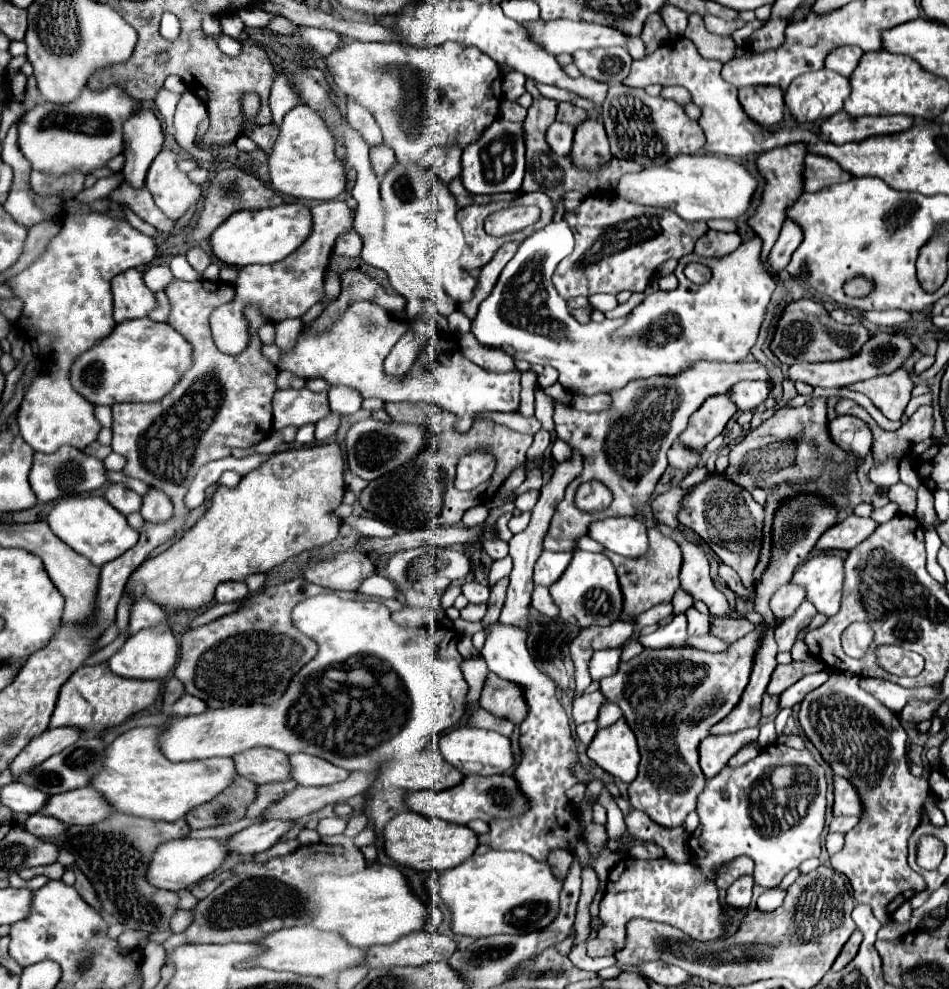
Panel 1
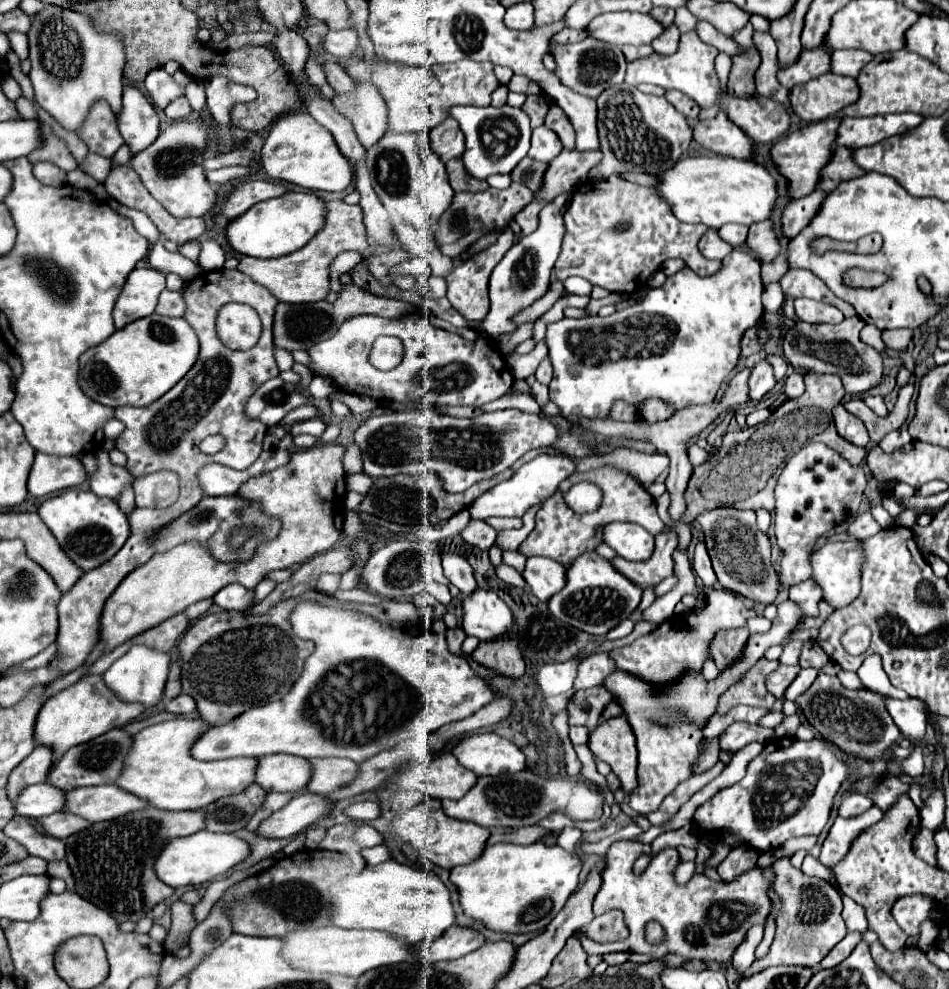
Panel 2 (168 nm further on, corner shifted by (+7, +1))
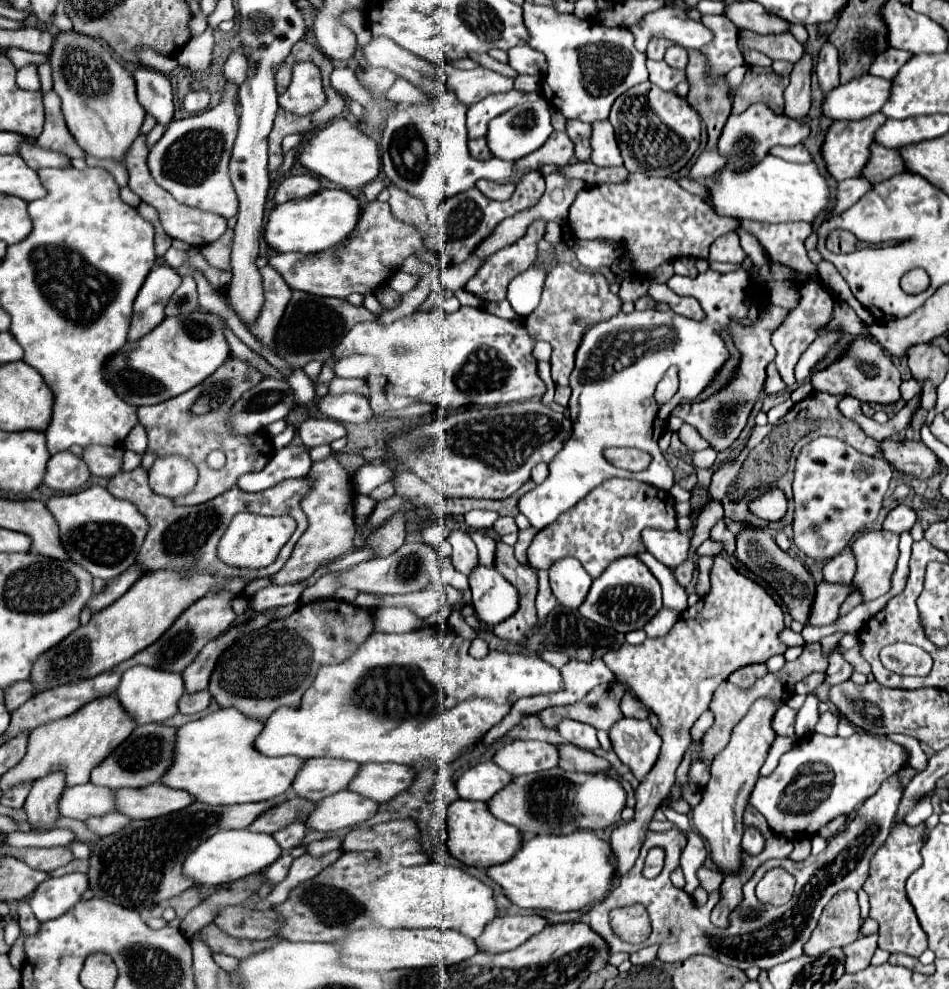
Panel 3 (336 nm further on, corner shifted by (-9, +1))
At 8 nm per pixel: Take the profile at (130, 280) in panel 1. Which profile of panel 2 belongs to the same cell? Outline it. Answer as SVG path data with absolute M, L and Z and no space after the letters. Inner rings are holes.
M134 269L126 285L114 305L114 325L116 329L126 327L128 323L148 317L154 313L158 295L162 293L164 285L164 273L156 269Z

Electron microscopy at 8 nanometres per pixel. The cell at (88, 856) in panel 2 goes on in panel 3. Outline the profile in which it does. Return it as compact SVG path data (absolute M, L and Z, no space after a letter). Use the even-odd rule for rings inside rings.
M280 795L274 801L262 801L252 805L228 805L228 807L192 803L164 817L130 821L130 825L126 825L120 833L100 837L98 841L90 843L92 849L88 869L90 889L100 899L138 911L140 915L148 915L152 907L156 907L158 903L164 903L194 885L192 879L182 875L182 863L184 857L192 853L204 839L208 839L216 831L244 829L260 813L264 813L266 809L284 799L286 795Z

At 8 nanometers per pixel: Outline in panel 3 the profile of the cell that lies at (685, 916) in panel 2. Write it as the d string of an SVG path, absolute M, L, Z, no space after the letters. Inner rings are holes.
M892 775L882 783L882 787L878 789L876 795L868 797L868 801L864 801L860 805L860 809L856 811L856 817L844 827L844 831L840 831L838 835L834 835L828 841L826 849L820 855L816 855L816 857L810 855L804 861L770 859L770 861L762 863L756 869L756 873L752 875L752 879L744 885L744 889L742 889L744 899L732 911L732 917L728 917L728 927L724 927L724 929L712 925L712 921L710 921L710 913L716 907L716 903L720 901L720 889L712 891L704 905L696 905L696 901L690 893L686 893L684 889L678 889L670 883L670 873L678 867L678 859L680 859L680 855L686 847L686 835L676 827L672 827L670 831L664 831L664 833L648 831L636 865L620 879L618 889L614 889L602 903L598 903L590 911L586 921L592 927L592 931L600 933L600 937L604 937L604 941L608 941L610 953L616 953L616 951L632 953L632 951L640 949L640 945L630 945L630 943L618 941L614 937L612 929L610 929L608 915L614 907L626 907L626 905L642 903L648 909L650 921L652 921L652 935L642 945L660 945L660 949L658 949L660 961L668 961L668 963L684 961L684 959L700 953L700 955L716 957L724 965L732 965L732 967L738 967L742 971L746 971L748 967L772 969L778 963L786 963L786 961L802 955L802 947L808 941L812 929L816 927L824 905L838 891L842 891L842 889L858 891L864 885L864 881L868 877L868 863L870 863L872 855L876 853L876 849L884 843L884 839L890 833L900 797L902 797L900 783L898 783L896 775ZM652 847L662 847L666 851L664 869L656 877L656 881L642 877L644 859L646 859L648 849L652 849ZM772 867L782 867L788 873L792 873L794 879L796 879L794 897L786 905L780 905L780 907L764 905L754 895L754 887L764 877L764 873ZM762 929L764 929L764 933L756 933L756 931L762 931Z

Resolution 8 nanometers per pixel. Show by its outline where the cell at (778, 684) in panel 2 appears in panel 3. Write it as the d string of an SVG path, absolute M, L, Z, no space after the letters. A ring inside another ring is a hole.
M810 673L808 677L804 677L802 681L798 681L796 683L796 693L800 693L800 695L810 695L810 693L814 693L814 689L822 683L822 679L824 679L824 673Z

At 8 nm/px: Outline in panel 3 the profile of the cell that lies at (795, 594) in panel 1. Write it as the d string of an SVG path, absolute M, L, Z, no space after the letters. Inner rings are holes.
M818 437L802 447L794 475L794 545L814 561L840 555L852 535L870 525L882 509L882 499L892 479L892 465L882 457L864 455L836 437Z

